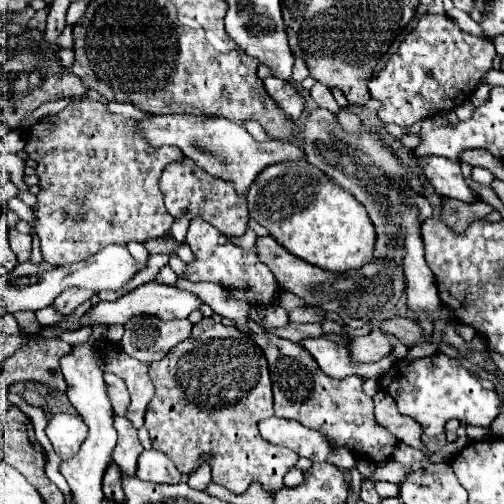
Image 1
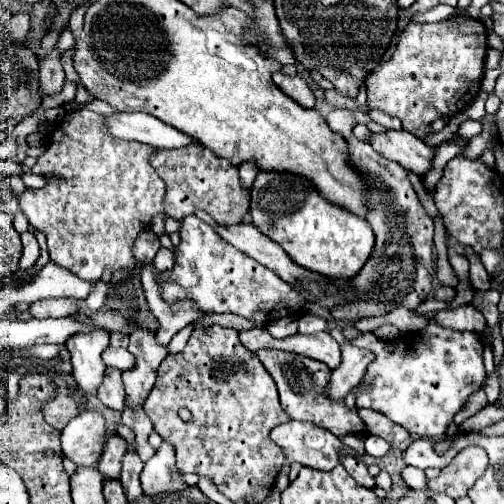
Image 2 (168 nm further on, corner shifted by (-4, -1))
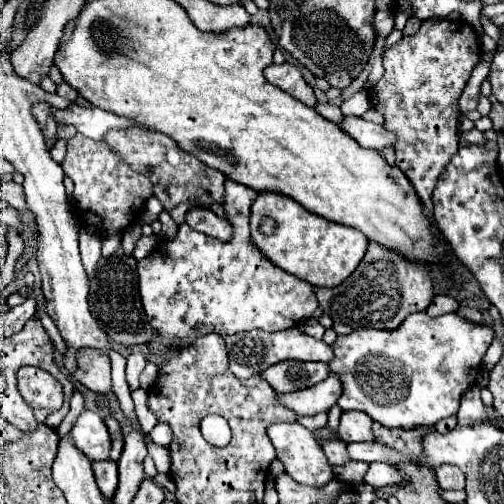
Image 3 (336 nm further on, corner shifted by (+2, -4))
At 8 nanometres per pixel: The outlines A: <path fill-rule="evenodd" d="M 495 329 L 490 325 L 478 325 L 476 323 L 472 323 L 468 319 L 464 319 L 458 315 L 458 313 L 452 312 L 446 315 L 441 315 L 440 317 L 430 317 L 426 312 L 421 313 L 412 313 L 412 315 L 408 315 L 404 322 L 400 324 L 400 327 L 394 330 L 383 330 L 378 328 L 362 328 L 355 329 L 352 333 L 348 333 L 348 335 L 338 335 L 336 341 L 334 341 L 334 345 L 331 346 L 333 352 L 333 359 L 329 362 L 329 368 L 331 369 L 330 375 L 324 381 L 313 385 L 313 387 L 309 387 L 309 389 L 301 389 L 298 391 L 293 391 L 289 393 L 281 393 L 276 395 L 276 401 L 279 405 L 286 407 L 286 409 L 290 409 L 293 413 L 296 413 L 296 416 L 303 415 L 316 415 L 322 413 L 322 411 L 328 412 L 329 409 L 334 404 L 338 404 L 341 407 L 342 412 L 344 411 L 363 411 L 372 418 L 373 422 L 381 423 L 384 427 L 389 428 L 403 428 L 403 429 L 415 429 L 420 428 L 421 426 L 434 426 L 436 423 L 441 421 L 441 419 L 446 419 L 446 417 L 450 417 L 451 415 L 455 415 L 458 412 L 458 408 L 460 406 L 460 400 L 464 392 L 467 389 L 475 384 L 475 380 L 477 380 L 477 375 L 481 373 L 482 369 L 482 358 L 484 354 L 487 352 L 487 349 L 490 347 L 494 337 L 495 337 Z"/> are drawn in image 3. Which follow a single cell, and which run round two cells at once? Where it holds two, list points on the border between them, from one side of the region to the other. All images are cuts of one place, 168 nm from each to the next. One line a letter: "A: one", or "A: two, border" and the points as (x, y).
A: two, border (331, 372), (333, 371), (337, 375), (341, 383), (341, 393), (337, 398), (337, 402)

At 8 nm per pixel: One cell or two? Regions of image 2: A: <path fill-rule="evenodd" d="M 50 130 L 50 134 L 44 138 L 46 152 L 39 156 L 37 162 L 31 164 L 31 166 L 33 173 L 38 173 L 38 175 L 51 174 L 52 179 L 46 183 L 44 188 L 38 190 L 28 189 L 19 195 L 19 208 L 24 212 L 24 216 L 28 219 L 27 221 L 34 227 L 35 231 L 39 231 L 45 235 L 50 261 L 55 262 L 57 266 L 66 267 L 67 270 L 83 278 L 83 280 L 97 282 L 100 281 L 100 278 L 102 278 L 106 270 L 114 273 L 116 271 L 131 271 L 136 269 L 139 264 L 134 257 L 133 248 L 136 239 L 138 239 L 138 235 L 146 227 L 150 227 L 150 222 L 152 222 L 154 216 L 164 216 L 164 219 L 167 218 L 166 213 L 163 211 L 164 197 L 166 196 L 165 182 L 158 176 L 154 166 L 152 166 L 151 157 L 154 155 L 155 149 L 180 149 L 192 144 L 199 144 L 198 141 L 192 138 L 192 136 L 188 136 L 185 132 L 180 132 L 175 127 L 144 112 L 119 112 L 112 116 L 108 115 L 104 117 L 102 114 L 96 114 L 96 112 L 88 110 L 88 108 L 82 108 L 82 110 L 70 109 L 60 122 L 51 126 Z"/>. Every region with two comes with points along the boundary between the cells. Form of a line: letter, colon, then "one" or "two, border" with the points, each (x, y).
A: two, border (106, 117), (106, 129), (112, 136), (119, 139), (147, 143), (155, 148)

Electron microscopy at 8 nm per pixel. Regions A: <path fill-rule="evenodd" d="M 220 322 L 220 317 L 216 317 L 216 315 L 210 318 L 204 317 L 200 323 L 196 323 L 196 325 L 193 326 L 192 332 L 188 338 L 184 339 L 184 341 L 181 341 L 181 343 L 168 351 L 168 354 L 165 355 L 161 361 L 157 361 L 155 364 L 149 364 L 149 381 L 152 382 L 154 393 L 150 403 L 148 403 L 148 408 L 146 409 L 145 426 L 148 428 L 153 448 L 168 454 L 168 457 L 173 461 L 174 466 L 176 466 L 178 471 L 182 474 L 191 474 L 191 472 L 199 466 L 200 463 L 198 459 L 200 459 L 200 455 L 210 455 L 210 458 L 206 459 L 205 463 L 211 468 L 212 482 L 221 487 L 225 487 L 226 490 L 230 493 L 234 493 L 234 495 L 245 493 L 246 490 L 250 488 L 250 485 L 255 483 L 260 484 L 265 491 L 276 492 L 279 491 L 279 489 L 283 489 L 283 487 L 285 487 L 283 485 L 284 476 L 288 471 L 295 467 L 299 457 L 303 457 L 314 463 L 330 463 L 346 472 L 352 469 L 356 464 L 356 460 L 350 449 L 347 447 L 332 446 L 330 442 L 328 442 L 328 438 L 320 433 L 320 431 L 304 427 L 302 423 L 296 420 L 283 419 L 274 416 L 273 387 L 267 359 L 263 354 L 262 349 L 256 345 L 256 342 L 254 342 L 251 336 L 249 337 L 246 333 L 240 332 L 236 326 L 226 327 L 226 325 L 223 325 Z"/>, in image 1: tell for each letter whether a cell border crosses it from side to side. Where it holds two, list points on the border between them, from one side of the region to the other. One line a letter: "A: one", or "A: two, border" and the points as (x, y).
A: two, border (273, 416), (264, 418), (258, 423), (259, 433), (266, 440), (286, 446), (299, 456)

